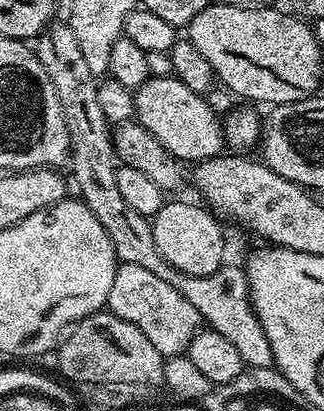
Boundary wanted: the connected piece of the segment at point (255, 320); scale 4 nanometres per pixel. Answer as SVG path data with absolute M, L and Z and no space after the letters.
M51 24L42 30L33 46L35 55L40 59L40 67L48 71L48 79L52 79L52 87L56 87L56 95L60 95L60 107L64 115L64 123L68 127L70 139L70 160L68 169L74 172L72 185L78 188L77 196L100 219L100 227L108 231L108 239L112 239L112 247L119 262L132 267L144 267L144 271L152 271L152 275L164 279L164 283L172 283L192 307L202 316L209 328L215 329L228 343L236 346L243 366L268 367L273 365L272 347L268 345L268 335L264 333L261 319L251 301L250 283L246 278L245 268L238 269L231 263L223 264L221 269L212 271L212 275L184 275L164 255L160 255L156 247L156 239L152 235L151 218L139 215L128 207L128 202L118 190L116 171L120 164L118 153L114 150L112 124L105 117L99 104L97 89L99 78L88 71L88 62L80 51L80 43L76 35L72 35L69 24Z

